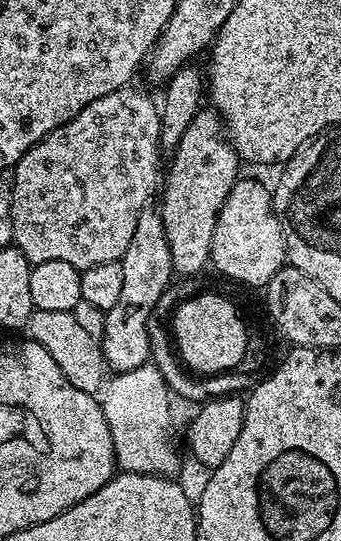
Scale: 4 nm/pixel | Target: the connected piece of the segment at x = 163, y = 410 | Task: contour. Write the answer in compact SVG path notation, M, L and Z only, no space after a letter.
M147 361L136 369L119 371L107 382L101 396L102 412L112 433L114 461L122 471L145 475L173 476L178 467L178 451L170 440L170 399L172 392L154 364Z

